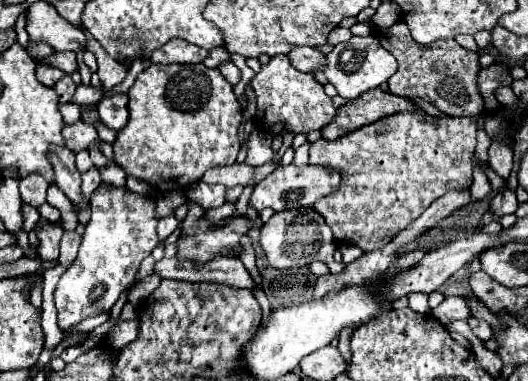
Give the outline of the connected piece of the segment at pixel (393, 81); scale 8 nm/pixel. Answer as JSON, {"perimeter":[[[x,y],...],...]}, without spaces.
{"perimeter":[[[395,22],[389,28],[375,28],[373,36],[389,50],[397,62],[397,72],[389,78],[389,92],[405,98],[421,98],[449,116],[477,116],[483,112],[483,98],[477,90],[479,54],[459,46],[453,38],[433,42],[433,46],[417,46],[405,22]]]}

